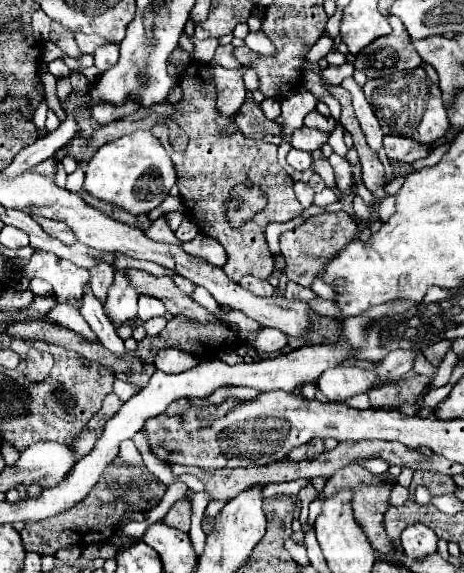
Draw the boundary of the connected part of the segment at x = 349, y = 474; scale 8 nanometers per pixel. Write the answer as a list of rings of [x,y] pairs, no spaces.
[[[355,463],[355,465],[347,465],[345,469],[339,469],[339,473],[329,477],[323,491],[321,491],[321,495],[331,497],[331,495],[335,495],[335,493],[339,493],[343,489],[349,489],[353,493],[351,507],[353,507],[353,515],[355,515],[357,523],[365,531],[365,535],[371,541],[373,549],[379,551],[379,553],[387,553],[387,551],[391,551],[391,541],[387,541],[387,535],[385,535],[385,529],[383,529],[383,515],[385,515],[385,511],[389,507],[387,501],[389,501],[389,491],[391,491],[393,485],[395,485],[395,481],[389,477],[389,473],[373,475],[365,467]]]

